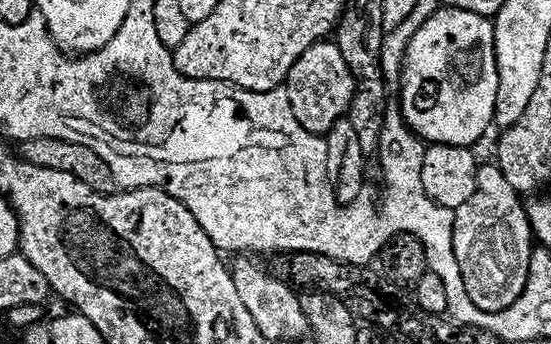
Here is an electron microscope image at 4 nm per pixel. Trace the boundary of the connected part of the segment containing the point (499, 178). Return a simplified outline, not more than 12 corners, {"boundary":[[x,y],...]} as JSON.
{"boundary":[[478,166],[451,220],[469,296],[493,263],[534,258],[526,210],[500,167]]}

